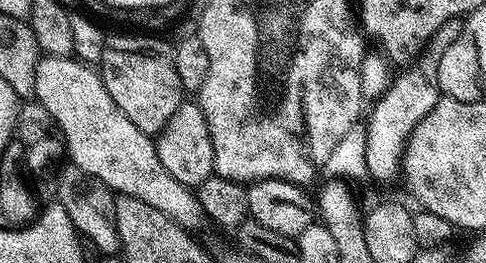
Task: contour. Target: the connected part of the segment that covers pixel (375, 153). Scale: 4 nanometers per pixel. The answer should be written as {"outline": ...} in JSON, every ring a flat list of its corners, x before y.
{"outline":[[414,67,405,71,408,72,398,76,375,103,369,117,367,114,364,125,367,143,366,173,368,177,371,176,374,180,382,183,399,178,409,136,422,121,422,118,426,117,426,113,430,113,430,109,442,97,435,78,429,70,428,72,420,71,418,67]]}

